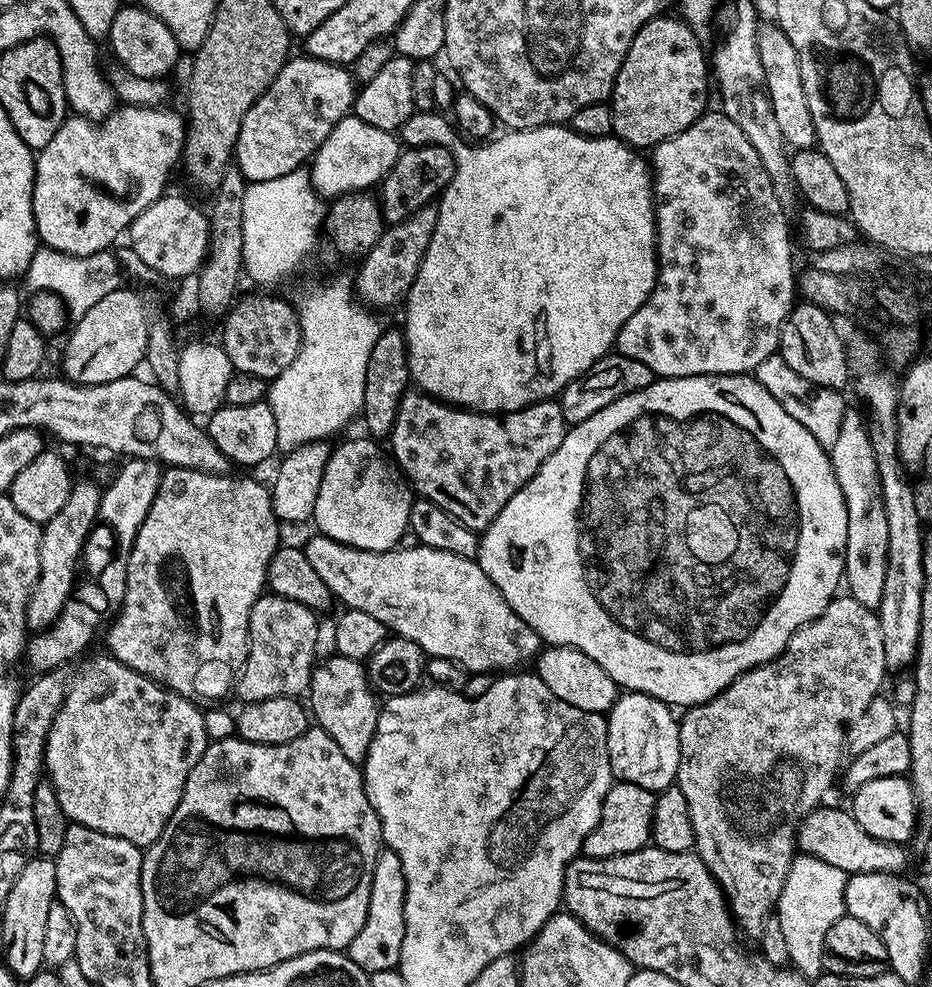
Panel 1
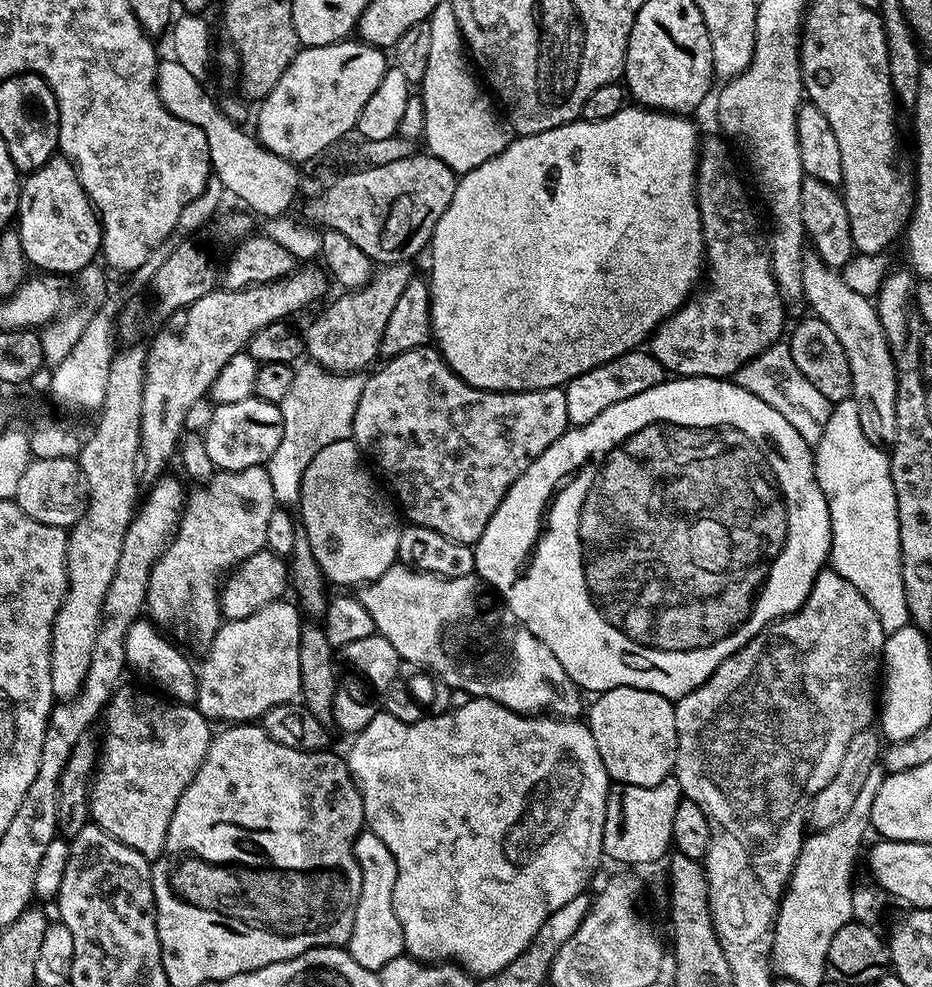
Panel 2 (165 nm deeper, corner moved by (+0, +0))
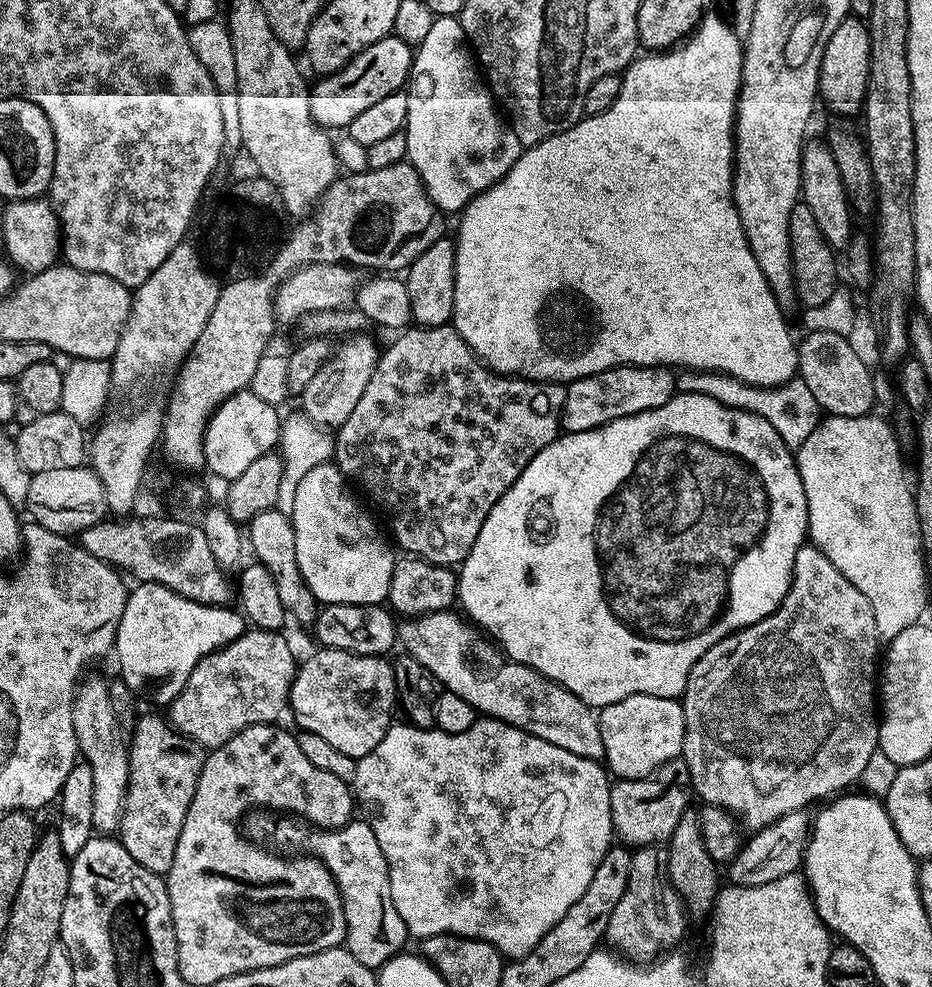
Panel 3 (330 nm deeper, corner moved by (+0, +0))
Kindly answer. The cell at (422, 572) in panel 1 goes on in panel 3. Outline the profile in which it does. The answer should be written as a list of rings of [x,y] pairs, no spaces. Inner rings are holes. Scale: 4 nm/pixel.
[[[443,610],[405,619],[399,625],[398,640],[402,648],[404,644],[403,651],[407,655],[418,658],[418,662],[422,662],[422,666],[426,666],[426,670],[430,670],[437,685],[460,695],[476,709],[477,713],[506,722],[510,726],[522,729],[523,732],[534,734],[546,742],[554,742],[554,746],[562,746],[562,750],[570,750],[570,754],[603,761],[604,747],[597,713],[589,708],[586,702],[582,702],[582,698],[578,698],[562,685],[548,680],[526,664],[519,664],[508,659],[481,629],[465,619],[459,611]]]

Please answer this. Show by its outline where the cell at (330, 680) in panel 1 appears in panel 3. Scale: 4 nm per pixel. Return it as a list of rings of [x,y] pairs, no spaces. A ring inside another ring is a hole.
[[[277,507],[259,512],[255,518],[247,521],[246,540],[249,545],[252,543],[252,552],[256,555],[253,557],[262,566],[266,566],[266,570],[270,570],[270,576],[274,578],[274,586],[278,586],[278,598],[282,598],[285,613],[290,614],[291,619],[293,616],[300,624],[315,625],[318,601],[314,598],[314,594],[310,594],[310,586],[306,586],[298,570],[298,554],[291,515],[281,512]]]

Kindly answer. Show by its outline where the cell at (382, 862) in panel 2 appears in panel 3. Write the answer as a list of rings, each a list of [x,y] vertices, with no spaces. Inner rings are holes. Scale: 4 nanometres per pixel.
[[[251,811],[246,818],[246,832],[249,837],[260,838],[264,831],[272,832],[272,836],[280,844],[292,850],[307,849],[311,855],[330,870],[334,882],[340,891],[342,906],[346,914],[346,947],[362,966],[379,970],[390,957],[397,955],[404,943],[410,940],[406,922],[394,910],[394,898],[390,898],[390,874],[386,854],[382,854],[382,846],[378,846],[378,838],[374,838],[374,830],[363,818],[353,818],[340,828],[312,830],[303,819],[284,814],[275,824],[267,820],[267,815],[259,811]]]

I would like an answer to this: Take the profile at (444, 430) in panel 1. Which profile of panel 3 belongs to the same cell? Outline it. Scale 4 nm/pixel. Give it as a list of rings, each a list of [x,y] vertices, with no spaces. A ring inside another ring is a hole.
[[[452,324],[433,328],[412,326],[401,331],[396,337],[397,340],[388,349],[385,347],[381,351],[380,360],[376,364],[370,383],[362,393],[362,399],[358,402],[358,406],[354,406],[350,418],[346,418],[346,422],[335,433],[334,463],[357,489],[365,488],[388,511],[388,520],[392,523],[393,534],[396,535],[395,543],[397,545],[400,543],[405,553],[421,556],[431,564],[459,566],[470,554],[482,530],[482,522],[486,522],[490,510],[494,510],[494,506],[504,497],[506,490],[510,490],[510,486],[518,482],[522,470],[530,466],[532,459],[561,435],[560,411],[564,405],[565,385],[560,382],[525,380],[519,376],[502,376],[499,372],[492,371],[457,334]]]

